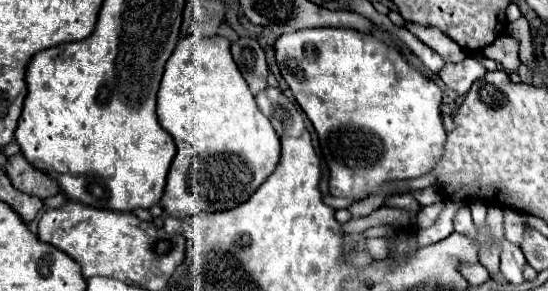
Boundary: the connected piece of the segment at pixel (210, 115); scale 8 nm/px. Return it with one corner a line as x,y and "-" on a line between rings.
188,35
176,45
174,53
166,61
158,91
158,119
160,125
172,135
178,149
160,199
164,213
170,217
234,209
250,199
250,195
268,179
268,175
272,175
278,165
280,139
264,113
256,107
252,91
248,91
248,83
244,83
244,77
230,55
230,41
226,37

